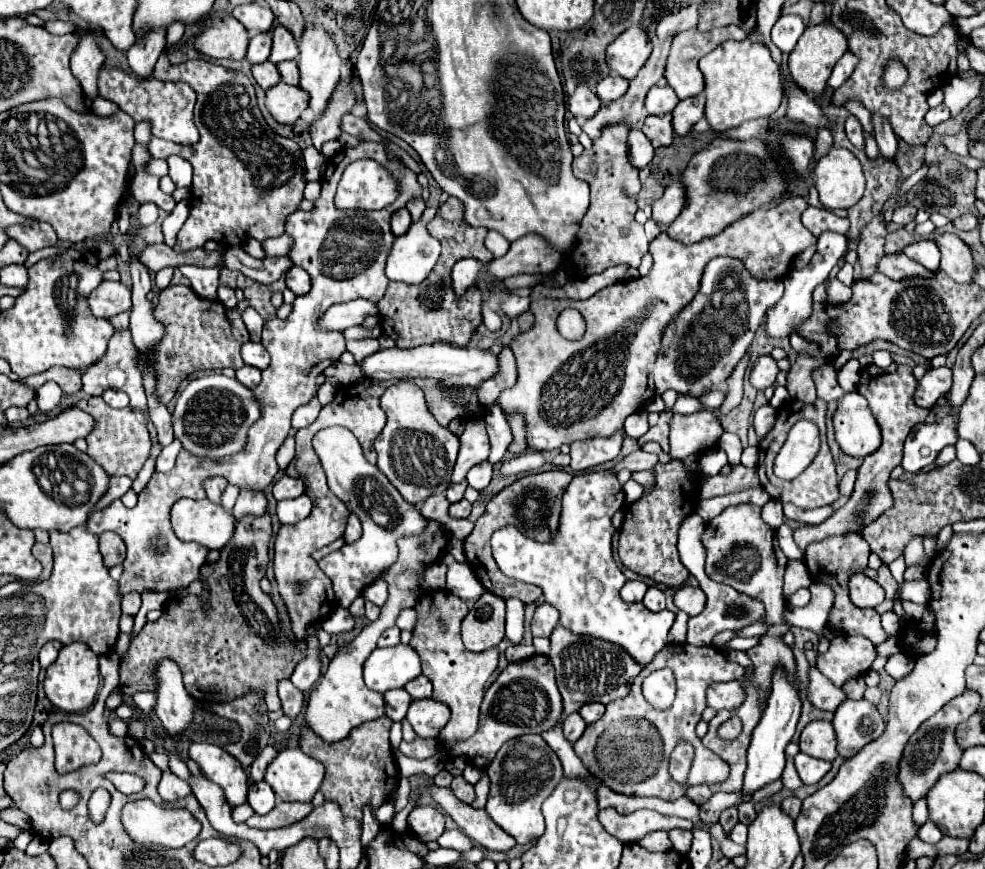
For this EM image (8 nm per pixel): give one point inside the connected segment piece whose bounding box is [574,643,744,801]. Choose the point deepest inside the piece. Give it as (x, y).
(634, 729)

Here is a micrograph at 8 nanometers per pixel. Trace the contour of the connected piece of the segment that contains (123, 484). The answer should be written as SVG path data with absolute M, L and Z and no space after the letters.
M110 477L110 489L108 489L108 493L98 501L96 509L102 509L102 507L106 507L108 503L112 503L114 499L122 497L130 487L132 487L132 479L130 479L130 477Z

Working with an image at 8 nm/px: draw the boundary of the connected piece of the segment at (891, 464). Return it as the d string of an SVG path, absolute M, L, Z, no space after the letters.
M894 361L888 367L888 371L880 371L876 365L870 365L870 367L862 369L860 383L858 383L858 393L868 399L868 407L874 413L874 417L880 425L880 431L882 431L882 445L874 453L864 457L864 463L858 469L858 479L856 479L854 493L850 495L850 499L846 501L844 507L840 507L824 523L804 525L804 527L798 527L794 531L794 541L800 547L800 551L804 551L810 543L816 543L816 541L822 541L822 539L828 539L828 537L834 537L834 535L862 533L862 527L866 527L866 523L872 523L874 519L878 519L878 515L882 515L882 511L886 511L894 505L894 499L890 497L888 481L890 481L892 469L900 465L904 439L916 423L926 421L926 417L934 411L934 407L924 409L924 407L918 407L914 403L914 391L916 389L918 389L918 379L912 375L910 365L898 365Z

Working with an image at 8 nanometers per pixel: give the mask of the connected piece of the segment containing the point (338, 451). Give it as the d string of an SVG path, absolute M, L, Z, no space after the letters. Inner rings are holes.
M328 427L316 433L312 441L322 467L328 477L330 489L342 499L350 513L356 513L362 523L362 537L354 543L346 543L336 553L330 553L318 561L320 569L332 579L336 599L342 607L350 607L350 603L360 597L360 593L374 583L386 567L392 567L398 561L398 539L406 535L422 535L426 531L428 519L422 517L420 509L412 503L406 503L402 495L388 483L386 475L374 465L370 465L360 449L358 439L352 431L344 427ZM374 513L374 517L370 515Z

